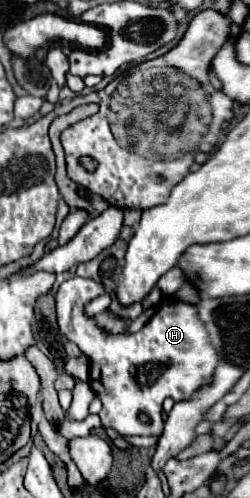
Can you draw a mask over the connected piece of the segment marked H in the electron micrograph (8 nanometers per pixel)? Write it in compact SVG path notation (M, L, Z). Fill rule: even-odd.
M71 277L63 281L55 295L59 329L89 359L89 385L103 403L99 413L103 427L111 427L121 435L161 435L163 401L167 397L187 401L199 387L211 383L217 353L207 327L199 321L195 305L173 299L161 303L141 331L113 335L85 313L85 305L103 293L103 283L93 279Z

